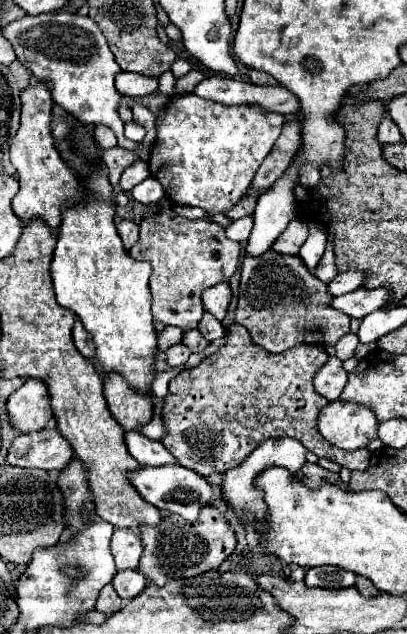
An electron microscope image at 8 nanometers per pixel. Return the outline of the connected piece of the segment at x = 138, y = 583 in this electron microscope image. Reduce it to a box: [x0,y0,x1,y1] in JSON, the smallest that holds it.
[111,570,147,600]

